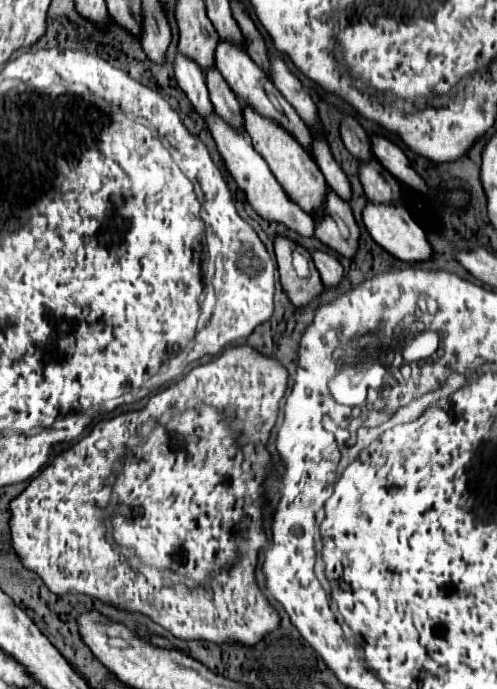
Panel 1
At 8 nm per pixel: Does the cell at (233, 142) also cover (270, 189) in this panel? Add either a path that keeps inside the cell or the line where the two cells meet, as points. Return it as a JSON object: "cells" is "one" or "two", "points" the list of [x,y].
{"cells":"one","points":[[250,166]]}

